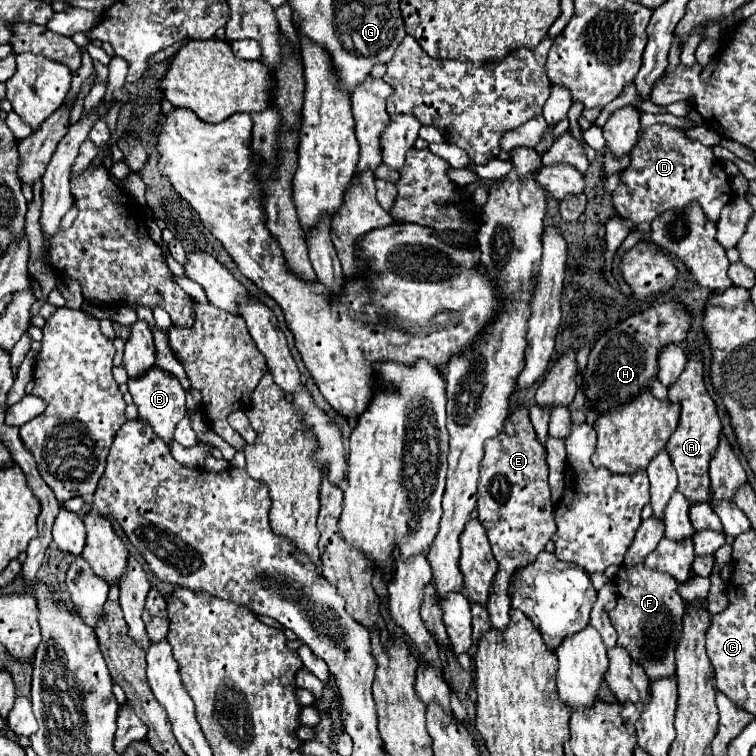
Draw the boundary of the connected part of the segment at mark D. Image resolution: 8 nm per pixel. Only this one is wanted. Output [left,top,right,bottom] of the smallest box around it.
[613,126,731,224]

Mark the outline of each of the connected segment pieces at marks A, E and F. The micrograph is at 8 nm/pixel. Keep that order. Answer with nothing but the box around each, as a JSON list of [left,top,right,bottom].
[[667,354,721,504],[477,408,555,632],[609,564,685,680]]

